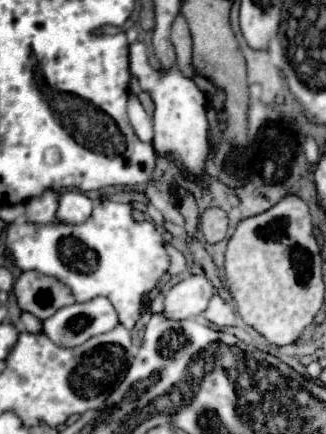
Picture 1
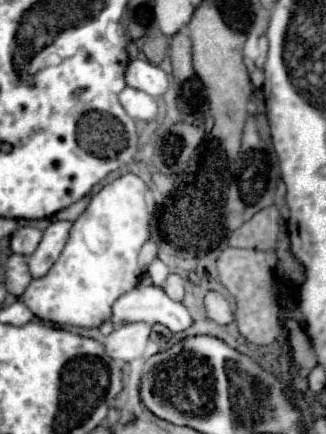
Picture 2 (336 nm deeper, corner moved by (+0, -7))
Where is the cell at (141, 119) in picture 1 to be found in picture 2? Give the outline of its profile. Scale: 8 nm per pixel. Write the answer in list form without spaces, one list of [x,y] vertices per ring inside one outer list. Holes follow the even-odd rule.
[[[126,87],[122,93],[120,93],[120,103],[122,107],[126,109],[126,113],[136,119],[136,121],[156,121],[158,117],[158,105],[154,101],[154,97],[150,97],[148,93],[144,91],[138,91],[138,89],[132,89],[132,87]]]

